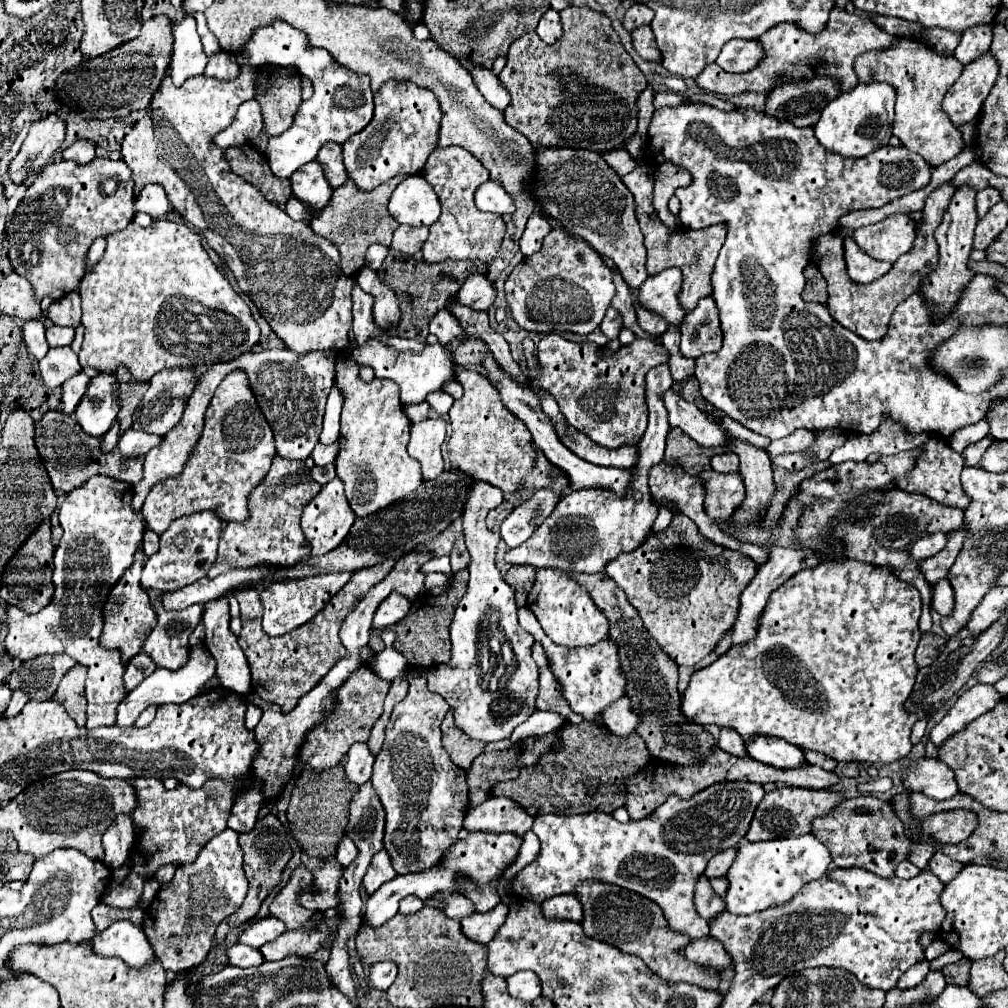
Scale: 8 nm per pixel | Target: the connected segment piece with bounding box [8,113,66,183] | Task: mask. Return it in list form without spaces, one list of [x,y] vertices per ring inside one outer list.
[[[50,113],[46,119],[34,121],[20,153],[10,163],[8,173],[12,181],[22,183],[28,177],[32,177],[36,169],[42,169],[52,157],[52,153],[60,149],[64,135],[66,135],[66,121],[60,119],[56,113]]]

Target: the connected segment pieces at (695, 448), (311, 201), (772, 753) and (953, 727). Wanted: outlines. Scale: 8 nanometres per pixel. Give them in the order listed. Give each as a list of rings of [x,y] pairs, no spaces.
[[[670,429],[668,441],[666,441],[666,461],[672,461],[674,457],[680,459],[684,471],[688,475],[698,475],[702,471],[710,469],[710,459],[718,453],[724,453],[726,447],[702,447],[700,443],[696,443],[694,439],[690,439],[684,431],[678,429]]]
[[[312,161],[312,163],[306,163],[304,167],[300,167],[292,177],[290,177],[290,183],[292,183],[292,193],[294,197],[298,197],[300,201],[308,203],[314,211],[324,211],[326,205],[330,203],[332,199],[332,187],[330,183],[324,179],[324,173],[322,173],[322,167]]]
[[[762,735],[746,743],[746,749],[752,759],[772,765],[776,769],[798,769],[808,763],[802,749],[786,743],[784,739],[770,739]]]
[[[974,685],[968,691],[964,691],[958,701],[952,705],[952,709],[944,715],[940,723],[934,725],[934,729],[928,733],[928,739],[936,745],[942,747],[946,739],[952,735],[960,733],[966,729],[968,723],[996,707],[996,703],[1002,699],[1002,695],[992,687],[992,685]]]

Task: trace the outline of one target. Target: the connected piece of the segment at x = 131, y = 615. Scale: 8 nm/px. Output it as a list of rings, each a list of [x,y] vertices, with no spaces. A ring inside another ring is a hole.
[[[138,549],[138,555],[134,557],[134,565],[126,569],[124,577],[120,579],[120,583],[116,583],[116,587],[112,589],[112,593],[108,595],[108,601],[104,605],[106,623],[104,623],[104,631],[102,631],[102,645],[110,647],[110,649],[118,649],[122,653],[124,663],[128,663],[134,655],[138,655],[142,651],[148,633],[156,625],[156,613],[152,609],[150,597],[146,591],[142,591],[138,587],[138,579],[142,575],[142,563],[144,563],[144,553],[142,553],[142,549]]]

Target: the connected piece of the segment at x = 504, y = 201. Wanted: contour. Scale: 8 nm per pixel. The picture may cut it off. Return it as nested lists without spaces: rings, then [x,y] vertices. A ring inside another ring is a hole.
[[[498,181],[482,183],[474,193],[474,201],[476,201],[476,207],[484,213],[504,215],[504,213],[514,213],[516,209],[512,197],[504,191],[502,183]]]

